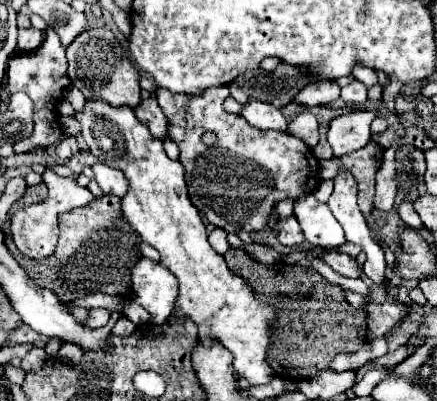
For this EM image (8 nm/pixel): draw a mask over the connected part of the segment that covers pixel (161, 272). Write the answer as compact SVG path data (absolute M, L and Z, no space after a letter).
M142 259L136 269L132 269L132 289L134 299L150 313L151 323L162 325L172 313L178 299L178 281L160 263L150 263Z

